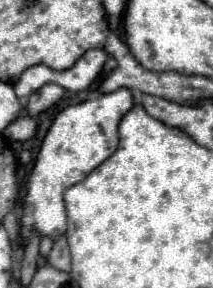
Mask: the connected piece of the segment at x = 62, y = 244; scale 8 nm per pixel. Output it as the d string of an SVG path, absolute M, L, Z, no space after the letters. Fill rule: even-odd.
M59 237L53 243L53 251L47 257L47 263L59 271L69 271L71 269L71 257L69 257L69 245L65 237Z

